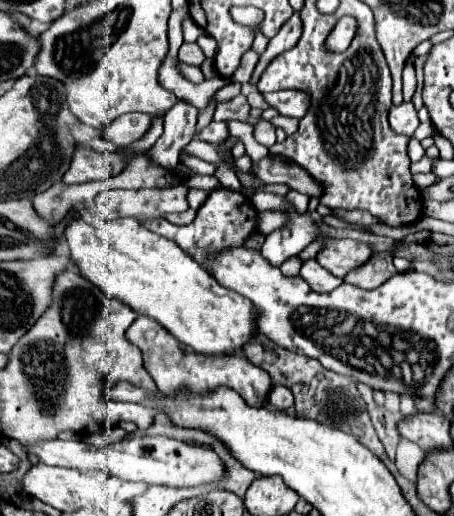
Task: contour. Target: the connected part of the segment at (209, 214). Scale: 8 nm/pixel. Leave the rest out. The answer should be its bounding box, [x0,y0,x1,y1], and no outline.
[144,188,258,264]

